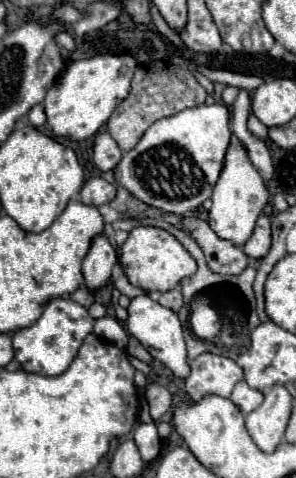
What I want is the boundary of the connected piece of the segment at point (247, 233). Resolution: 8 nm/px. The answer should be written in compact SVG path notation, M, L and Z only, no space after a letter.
M232 142L228 146L220 178L214 186L212 208L208 212L210 228L216 234L220 234L220 238L228 238L228 240L236 242L238 246L242 246L252 236L254 224L256 224L258 216L262 214L262 208L266 202L268 202L268 190L264 186L264 178L260 176L260 172L250 162L246 148L242 144Z

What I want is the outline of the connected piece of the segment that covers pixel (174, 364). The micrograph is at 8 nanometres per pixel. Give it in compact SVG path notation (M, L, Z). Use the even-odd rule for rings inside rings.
M148 294L136 296L130 306L128 306L128 332L142 342L142 346L152 354L154 360L162 362L166 368L174 372L178 378L186 378L190 374L190 364L186 356L186 344L184 344L184 334L182 334L182 324L176 316L176 312L160 306L154 302Z

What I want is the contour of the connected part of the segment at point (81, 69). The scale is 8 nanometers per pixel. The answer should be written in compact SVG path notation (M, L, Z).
M98 54L94 58L72 62L62 78L48 90L44 100L46 124L54 136L64 136L68 140L86 140L94 136L100 126L108 122L116 106L128 96L130 80L136 70L134 56L112 56Z

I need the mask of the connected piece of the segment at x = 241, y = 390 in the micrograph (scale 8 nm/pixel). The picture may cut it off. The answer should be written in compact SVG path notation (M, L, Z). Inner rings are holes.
M238 382L234 386L234 392L230 396L230 400L240 408L240 412L246 416L248 412L252 412L254 408L258 408L262 404L262 392L250 388L246 382Z

